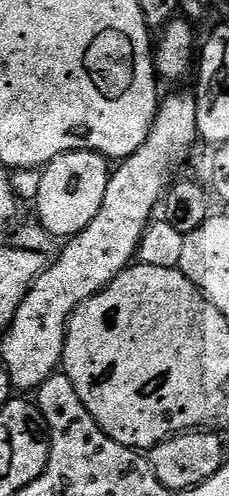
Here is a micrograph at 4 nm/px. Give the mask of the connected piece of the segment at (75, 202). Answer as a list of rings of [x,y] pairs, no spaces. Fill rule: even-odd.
[[[75,150],[58,156],[43,167],[42,171],[38,222],[54,236],[71,240],[88,227],[94,216],[98,216],[98,208],[102,208],[102,200],[106,200],[109,159],[93,150]]]

